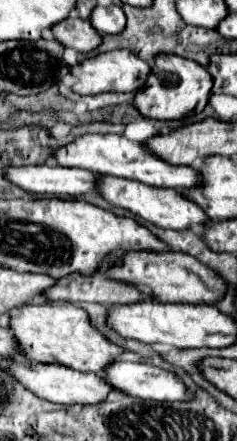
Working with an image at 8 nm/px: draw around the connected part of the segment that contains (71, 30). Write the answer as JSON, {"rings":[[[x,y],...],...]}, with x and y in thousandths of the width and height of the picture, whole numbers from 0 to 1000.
{"rings":[[[278,41],[245,50],[236,59],[219,59],[219,77],[262,104],[312,109],[346,122],[388,118],[430,95],[430,82],[388,63],[388,54],[338,41]]]}

